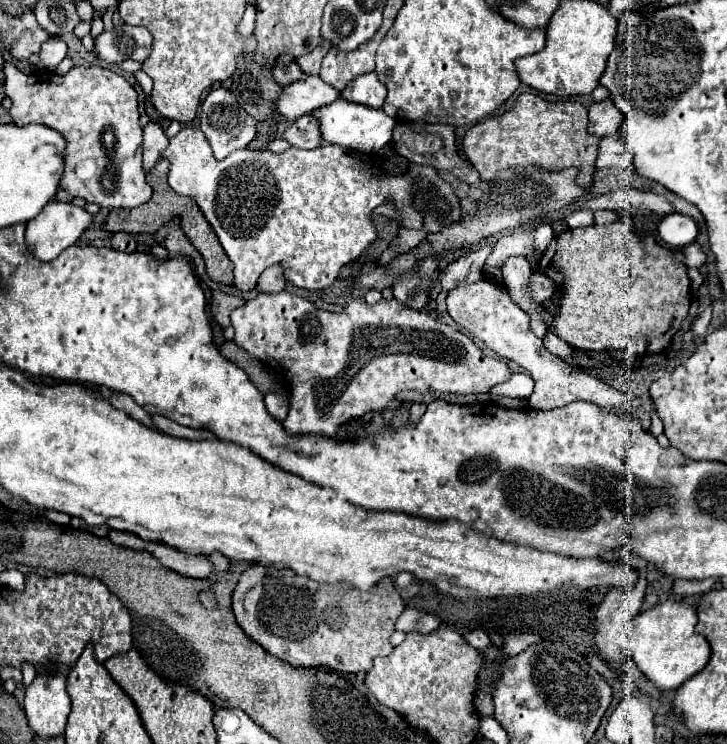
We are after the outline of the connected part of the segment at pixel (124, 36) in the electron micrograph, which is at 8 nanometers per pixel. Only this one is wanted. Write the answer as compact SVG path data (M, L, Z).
M115 26L113 32L103 32L95 40L97 58L119 64L123 60L145 62L151 52L151 32L141 26Z

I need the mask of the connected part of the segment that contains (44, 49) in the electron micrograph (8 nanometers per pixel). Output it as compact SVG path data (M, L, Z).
M51 38L47 40L43 46L41 46L41 52L39 52L39 58L41 58L41 64L45 70L49 72L55 72L55 68L61 64L61 60L67 56L67 46L61 38Z

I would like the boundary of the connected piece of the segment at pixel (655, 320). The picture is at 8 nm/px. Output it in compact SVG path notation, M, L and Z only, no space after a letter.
M621 220L605 226L593 224L559 234L551 240L539 260L539 270L543 274L559 274L559 278L555 276L559 300L551 324L553 334L577 350L613 348L625 350L633 356L661 354L669 350L673 336L681 328L681 322L687 318L691 308L689 278L681 262L683 256L679 250L671 252L669 248L659 244L653 234L637 236Z

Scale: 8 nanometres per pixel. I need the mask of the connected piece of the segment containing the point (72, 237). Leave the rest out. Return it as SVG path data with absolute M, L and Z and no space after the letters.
M51 202L49 206L45 206L45 210L41 212L41 216L37 216L37 220L31 220L27 224L25 230L25 240L27 240L27 248L33 252L35 258L39 258L41 262L51 262L55 260L65 248L73 246L87 228L91 228L93 224L93 216L73 204L63 204L63 202Z

